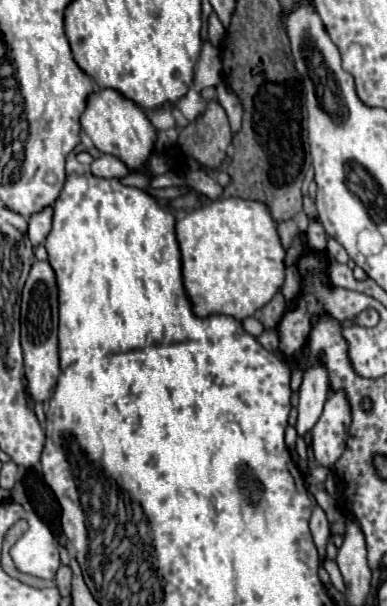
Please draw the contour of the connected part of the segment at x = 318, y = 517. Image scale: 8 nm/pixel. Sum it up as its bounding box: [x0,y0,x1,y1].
[310,505,330,559]

